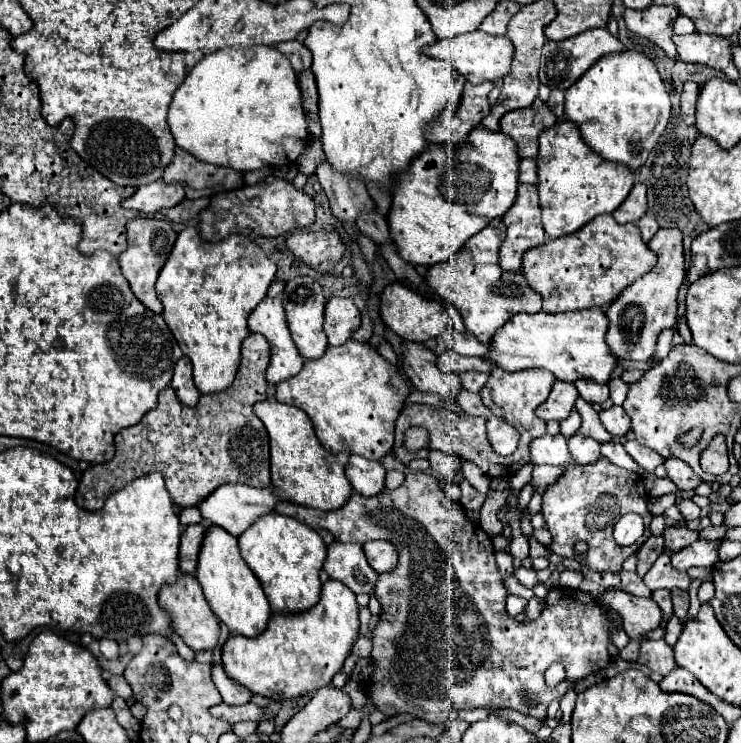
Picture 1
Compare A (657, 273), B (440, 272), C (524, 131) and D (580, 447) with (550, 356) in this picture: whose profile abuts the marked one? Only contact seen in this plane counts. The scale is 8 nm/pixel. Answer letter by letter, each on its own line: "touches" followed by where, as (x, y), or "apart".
A: touches (606, 335)
B: touches (510, 319)
C: apart
D: apart

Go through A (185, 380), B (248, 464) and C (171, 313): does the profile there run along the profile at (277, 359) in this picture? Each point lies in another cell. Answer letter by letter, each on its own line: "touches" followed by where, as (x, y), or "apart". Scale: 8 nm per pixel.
A: apart
B: touches (269, 352)
C: touches (251, 312)

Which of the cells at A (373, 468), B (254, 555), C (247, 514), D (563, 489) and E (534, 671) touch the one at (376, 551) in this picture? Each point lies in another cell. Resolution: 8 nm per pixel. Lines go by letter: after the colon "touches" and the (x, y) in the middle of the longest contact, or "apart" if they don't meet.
A: apart
B: apart
C: apart
D: apart
E: touches (393, 547)

